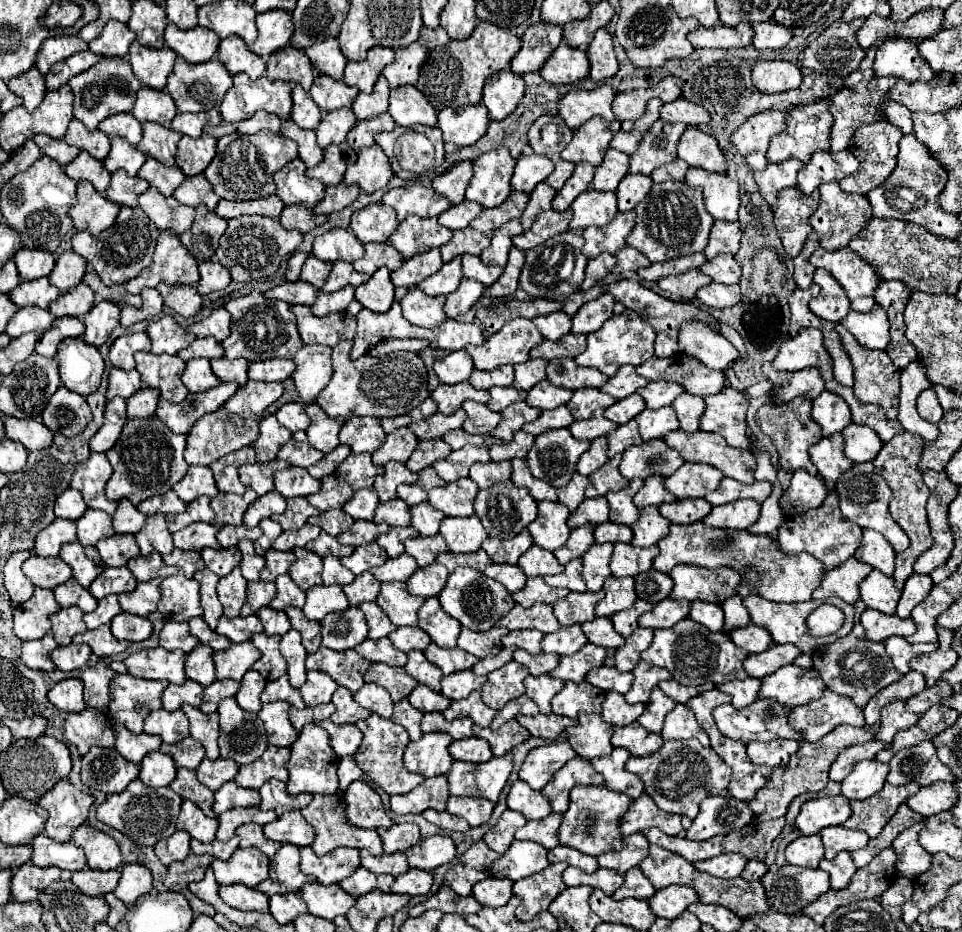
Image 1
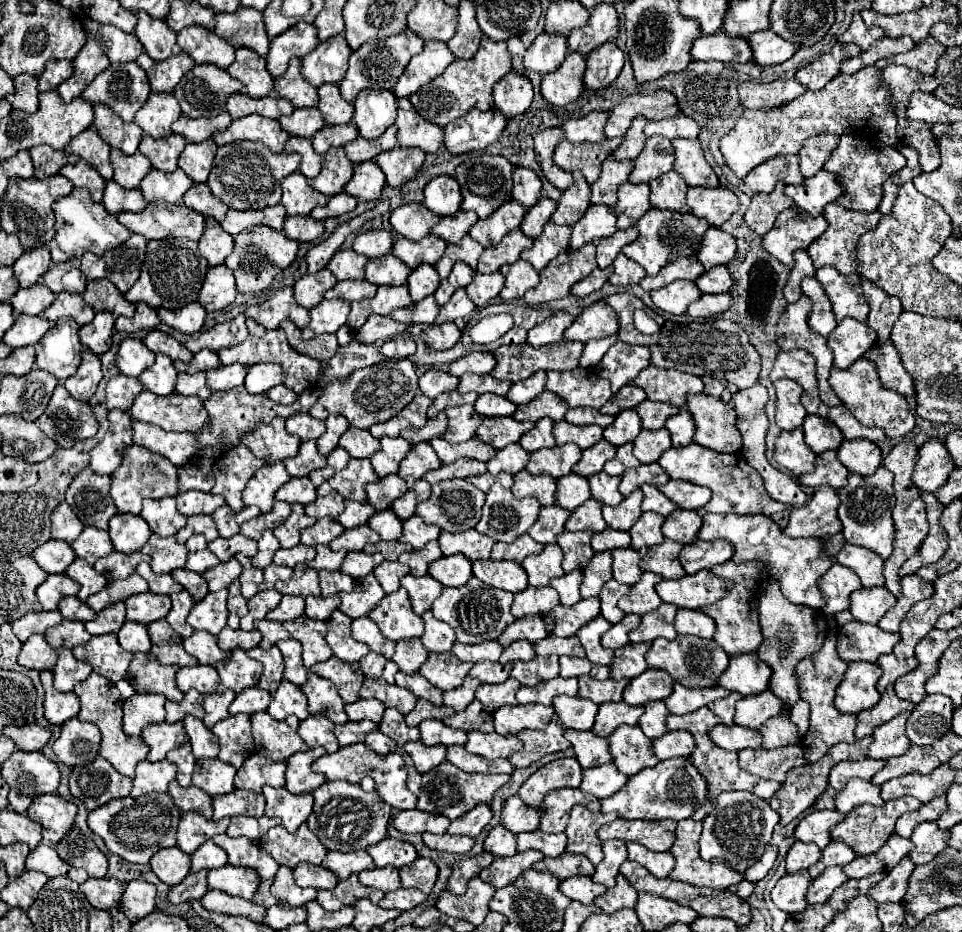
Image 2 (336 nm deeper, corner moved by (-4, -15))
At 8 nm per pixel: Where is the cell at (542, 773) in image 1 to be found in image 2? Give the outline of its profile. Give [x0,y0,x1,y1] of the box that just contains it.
[517,758,583,808]

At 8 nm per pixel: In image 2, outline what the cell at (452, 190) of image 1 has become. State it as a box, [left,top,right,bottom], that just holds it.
[423,176,461,216]

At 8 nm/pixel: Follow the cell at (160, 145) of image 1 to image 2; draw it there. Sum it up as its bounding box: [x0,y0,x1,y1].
[139,134,187,172]

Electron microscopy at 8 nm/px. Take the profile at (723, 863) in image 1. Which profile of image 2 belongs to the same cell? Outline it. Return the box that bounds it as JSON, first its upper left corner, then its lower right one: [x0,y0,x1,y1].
[669,820,743,890]

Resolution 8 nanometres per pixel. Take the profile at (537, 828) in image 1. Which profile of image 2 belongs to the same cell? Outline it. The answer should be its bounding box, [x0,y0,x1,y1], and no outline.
[517,830,567,858]

